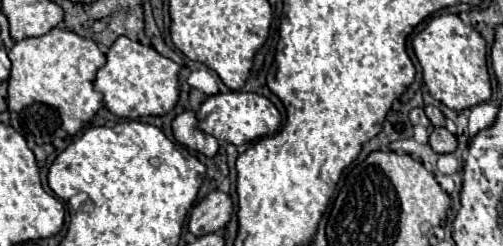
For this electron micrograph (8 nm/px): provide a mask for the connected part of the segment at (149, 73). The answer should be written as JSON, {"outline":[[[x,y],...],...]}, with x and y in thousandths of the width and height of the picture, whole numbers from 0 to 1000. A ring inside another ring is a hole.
{"outline":[[[249,146],[233,154],[213,211],[213,260],[193,293],[189,366],[205,382],[205,415],[221,463],[237,480],[324,472],[344,447],[356,407],[356,260],[320,228],[308,195],[264,171]]]}

